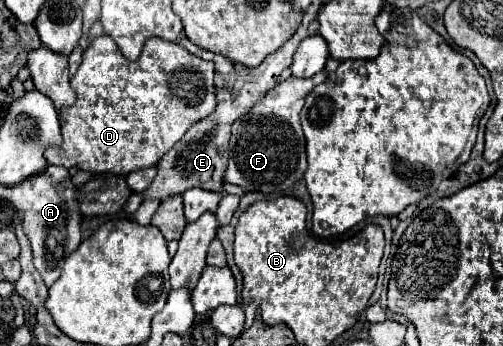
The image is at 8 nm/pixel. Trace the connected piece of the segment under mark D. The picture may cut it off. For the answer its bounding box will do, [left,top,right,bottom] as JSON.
[45,35,217,175]

